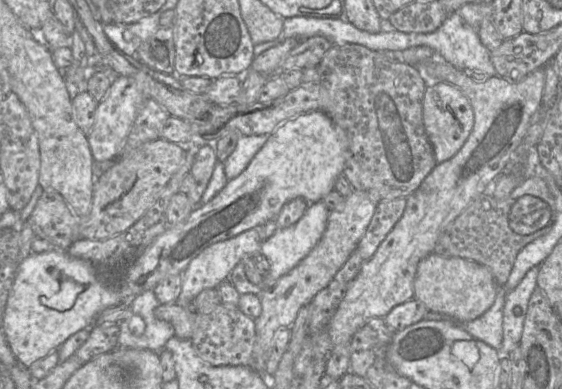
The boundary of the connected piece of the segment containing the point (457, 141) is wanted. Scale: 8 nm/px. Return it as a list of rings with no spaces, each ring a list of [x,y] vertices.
[[[448,83],[428,84],[423,99],[423,124],[437,164],[451,159],[463,146],[474,125],[474,113],[466,95]]]

